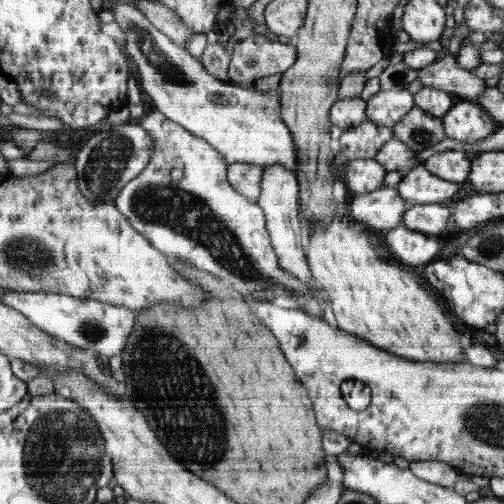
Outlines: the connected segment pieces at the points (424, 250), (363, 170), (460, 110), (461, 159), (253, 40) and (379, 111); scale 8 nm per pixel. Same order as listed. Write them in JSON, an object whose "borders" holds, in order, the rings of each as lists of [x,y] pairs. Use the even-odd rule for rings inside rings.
{"borders":[[[[400,225],[384,233],[384,244],[393,258],[404,262],[406,266],[429,264],[440,250],[440,244],[434,238],[428,238],[420,232],[408,230]]],[[[356,159],[345,164],[341,176],[347,190],[356,195],[372,193],[383,188],[386,176],[384,166],[376,159]]],[[[456,99],[442,120],[447,137],[463,143],[482,141],[496,131],[496,124],[489,112],[480,105],[470,104],[470,100]]],[[[444,150],[427,158],[423,165],[426,170],[448,182],[464,182],[471,174],[472,154],[464,150]]],[[[257,34],[244,38],[234,37],[232,54],[228,68],[228,80],[238,87],[253,88],[256,78],[272,76],[288,70],[297,60],[297,46],[293,43],[281,44],[271,41],[266,35]]],[[[382,90],[367,103],[367,119],[376,127],[393,129],[414,108],[412,92],[408,90]]]]}

